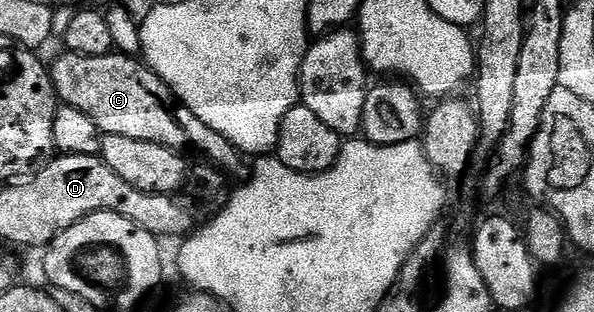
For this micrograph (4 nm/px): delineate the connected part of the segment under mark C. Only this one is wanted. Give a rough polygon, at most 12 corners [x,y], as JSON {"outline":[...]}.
{"outline":[[62,53],[65,106],[103,135],[195,151],[227,176],[242,152],[141,58]]}

